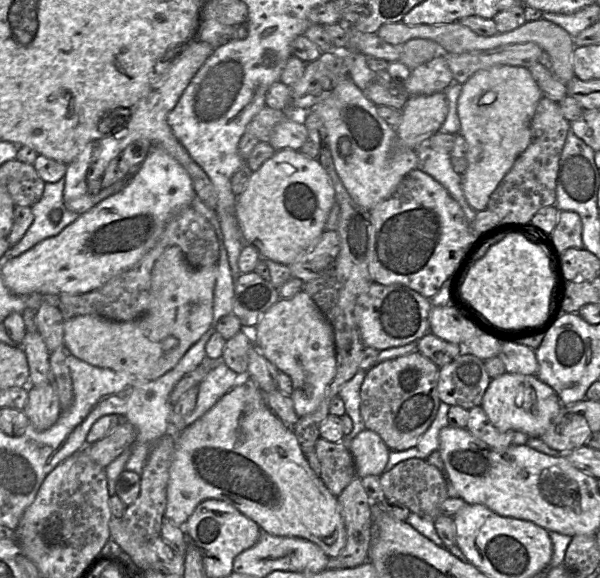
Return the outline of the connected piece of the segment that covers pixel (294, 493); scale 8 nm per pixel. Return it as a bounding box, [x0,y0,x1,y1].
[164,377,347,558]

